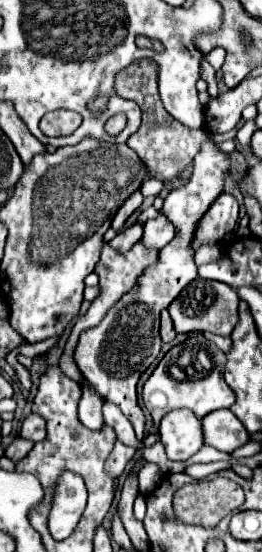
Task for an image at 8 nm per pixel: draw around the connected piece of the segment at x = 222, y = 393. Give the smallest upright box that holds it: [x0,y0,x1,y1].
[143,344,235,422]

